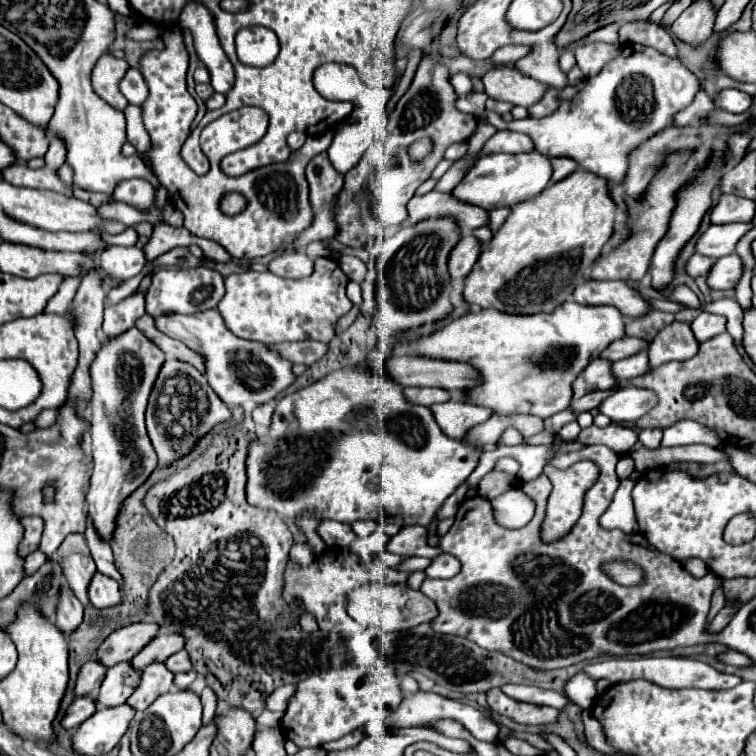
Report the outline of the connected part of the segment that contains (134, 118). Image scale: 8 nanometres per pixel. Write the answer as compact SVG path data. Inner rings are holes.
M128 105L124 109L124 115L126 115L126 137L128 137L128 143L134 145L138 151L146 151L148 147L148 133L140 121L138 115L140 115L140 107L134 107L134 105Z

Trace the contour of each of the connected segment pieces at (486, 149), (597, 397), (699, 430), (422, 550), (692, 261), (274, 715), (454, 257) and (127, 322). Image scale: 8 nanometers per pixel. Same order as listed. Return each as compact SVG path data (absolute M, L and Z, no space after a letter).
M496 131L482 147L482 151L476 157L468 157L470 163L476 163L480 157L490 153L530 153L534 151L534 145L530 143L530 137L516 133L516 131Z
M592 391L592 393L588 393L588 395L580 397L580 399L574 399L574 401L570 403L570 409L572 409L576 415L580 415L582 411L594 411L594 409L600 405L600 401L602 401L604 397L608 397L608 395L610 395L610 391Z
M686 419L666 429L660 445L674 447L674 445L692 445L692 443L704 443L710 447L718 447L722 441L718 441L718 435L714 435L712 429L706 429L704 425L698 425L696 421Z
M410 527L410 529L400 529L398 535L390 539L386 545L390 553L398 555L410 555L410 557L433 558L444 553L440 547L431 547L427 543L427 529L422 527Z
M692 255L688 261L686 261L686 265L684 265L684 271L690 275L690 277L702 277L702 275L706 275L708 271L710 271L710 265L714 263L714 259L710 259L710 257L702 257L702 255Z
M264 710L260 716L256 719L256 725L264 726L268 725L270 727L275 727L280 725L280 721L284 716L285 712L272 712L268 710Z
M462 235L448 257L448 273L452 281L464 281L480 255L480 243L472 235Z
M134 293L128 299L104 309L102 333L104 337L118 337L132 329L136 321L144 315L144 293Z

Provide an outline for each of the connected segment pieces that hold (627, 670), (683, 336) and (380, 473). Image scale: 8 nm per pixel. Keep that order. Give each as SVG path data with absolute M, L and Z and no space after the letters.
M638 657L638 659L610 659L602 663L590 663L582 669L588 677L594 681L608 679L612 685L622 683L622 681L632 681L632 679L648 679L656 685L670 687L670 689L684 689L684 687L698 687L698 689L710 689L710 691L726 691L732 689L740 683L736 675L720 673L716 671L710 663L704 663L694 657Z
M674 321L666 325L650 343L650 365L660 367L668 361L686 361L698 351L698 341L690 329L690 323Z
M348 367L348 369L342 369L342 371L334 371L330 375L326 375L324 379L292 393L292 395L286 395L274 411L272 417L272 423L270 425L267 435L264 435L264 439L254 439L250 441L248 445L248 457L246 457L246 477L248 477L248 483L246 483L246 499L250 505L254 507L260 507L260 509L274 509L276 513L280 515L286 515L288 519L294 519L294 517L300 517L302 513L306 511L314 511L314 517L318 519L334 519L334 521L340 521L340 523L348 523L352 525L354 521L376 521L382 513L386 517L386 521L398 525L398 527L410 527L410 525L422 525L422 527L430 527L434 521L436 521L436 515L442 507L442 503L456 491L456 487L460 483L464 483L468 479L468 475L478 467L478 461L482 457L482 445L486 443L496 443L498 437L502 435L502 429L506 429L506 425L514 425L524 439L532 437L532 435L538 435L542 433L544 425L542 425L542 419L540 417L532 417L532 415L514 415L514 417L502 417L502 415L492 415L488 421L484 421L482 425L476 425L468 431L468 435L464 439L452 439L448 437L440 427L438 423L434 421L432 413L428 407L422 407L422 405L412 405L408 403L404 397L402 397L402 387L400 385L394 385L388 377L370 377L370 373L362 373L362 367Z

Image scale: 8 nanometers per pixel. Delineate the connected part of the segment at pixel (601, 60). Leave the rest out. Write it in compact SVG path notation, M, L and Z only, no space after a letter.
M588 43L576 49L576 61L578 67L586 77L596 75L606 61L614 59L620 53L618 45L608 45L608 43Z

